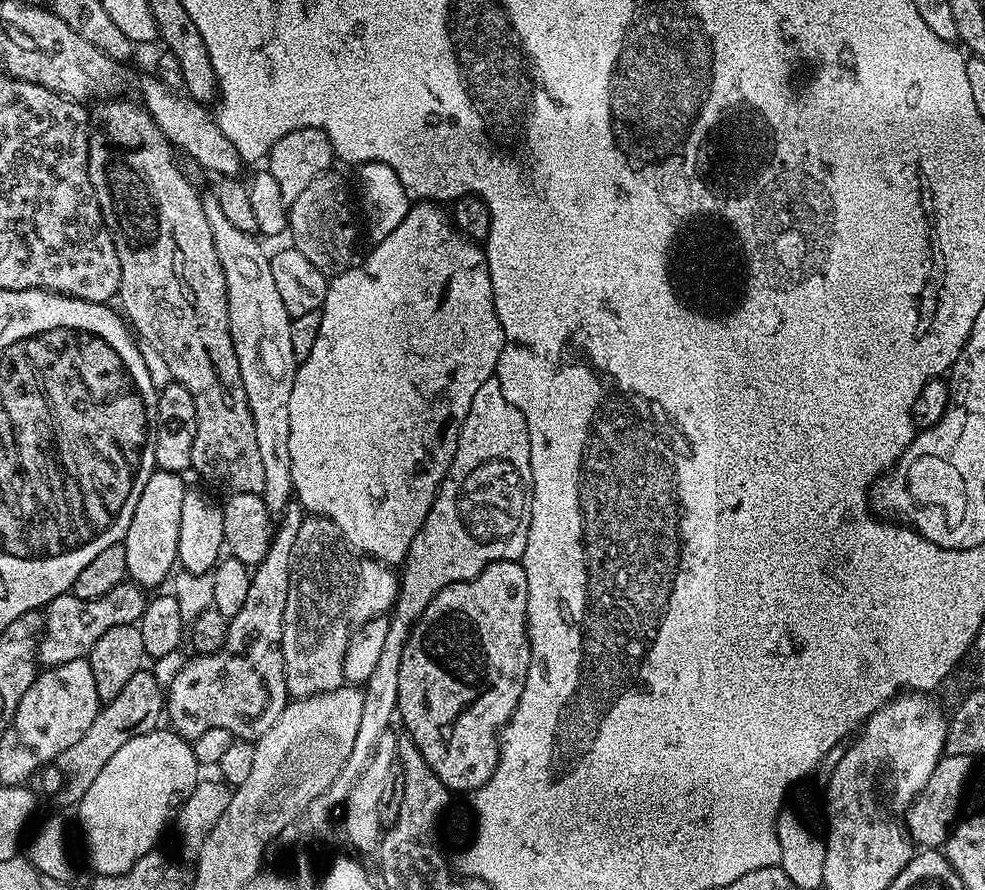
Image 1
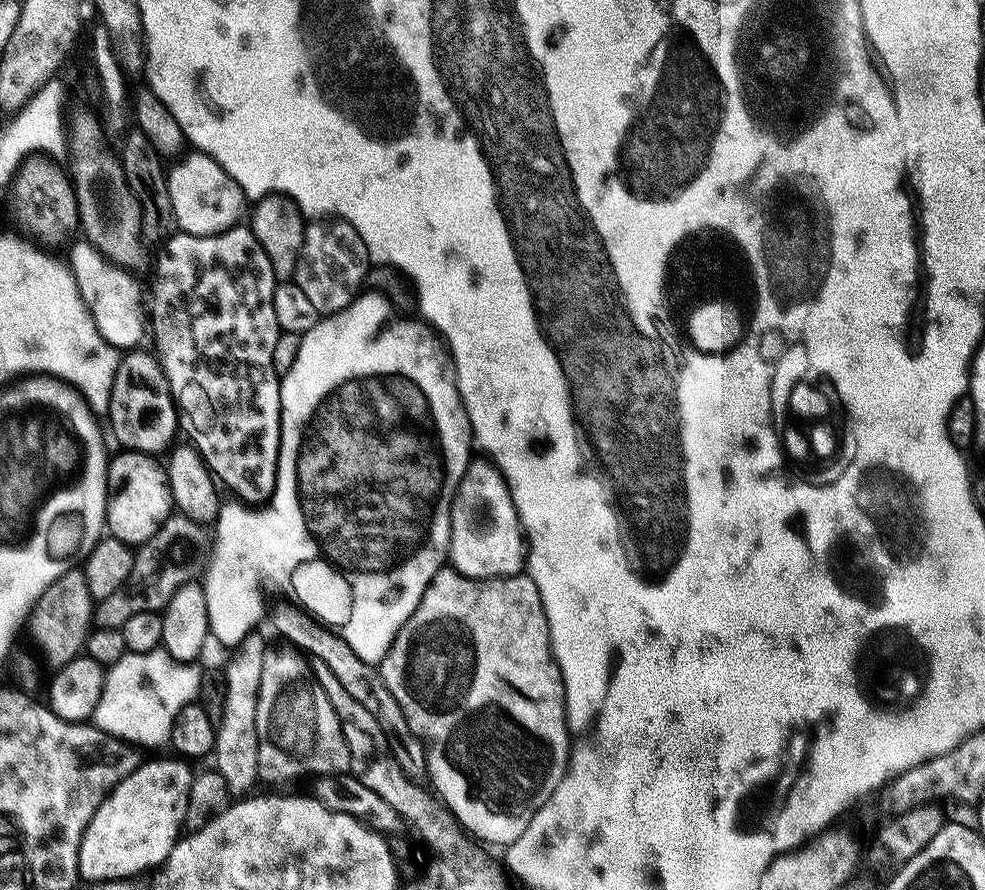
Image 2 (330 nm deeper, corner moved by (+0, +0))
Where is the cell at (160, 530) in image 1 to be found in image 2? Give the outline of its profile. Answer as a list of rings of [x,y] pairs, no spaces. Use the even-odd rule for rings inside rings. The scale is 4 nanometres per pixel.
[[[120,450],[108,461],[108,505],[104,519],[114,539],[129,546],[145,544],[173,515],[174,505],[168,489],[168,473],[155,455],[147,452]]]

